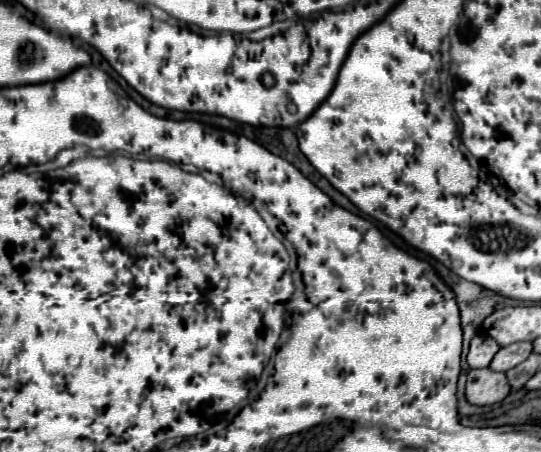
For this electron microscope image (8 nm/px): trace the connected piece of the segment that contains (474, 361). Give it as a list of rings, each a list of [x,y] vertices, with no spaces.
[[[476,334],[470,342],[470,352],[468,352],[468,364],[470,368],[486,368],[490,366],[492,358],[496,356],[496,352],[500,350],[500,346],[496,344],[494,338],[490,338],[488,334]]]

